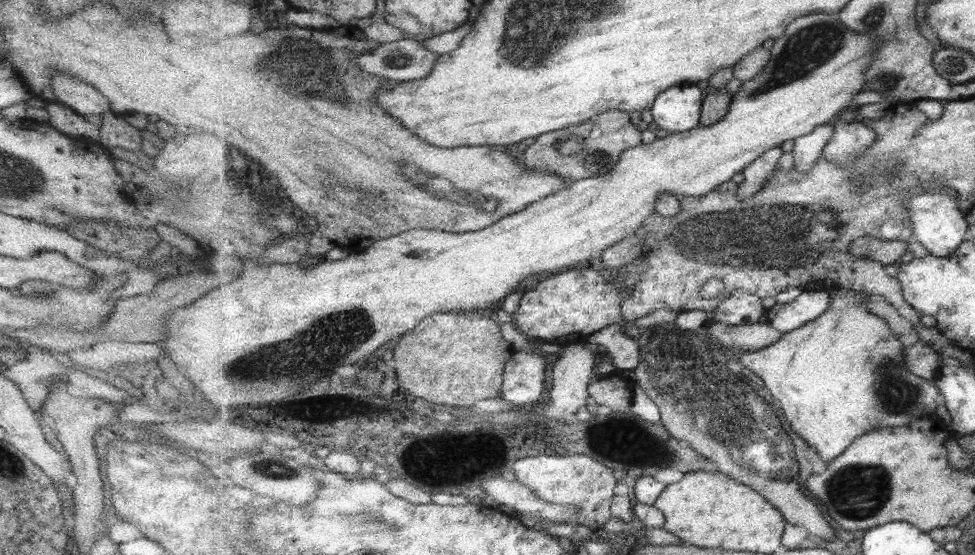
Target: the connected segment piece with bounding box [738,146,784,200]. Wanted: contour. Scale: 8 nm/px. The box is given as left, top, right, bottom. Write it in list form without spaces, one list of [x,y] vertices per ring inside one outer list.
[[[781,146],[773,148],[773,150],[761,155],[742,172],[744,180],[738,186],[740,200],[751,198],[769,184],[781,156],[783,156],[783,152]]]

